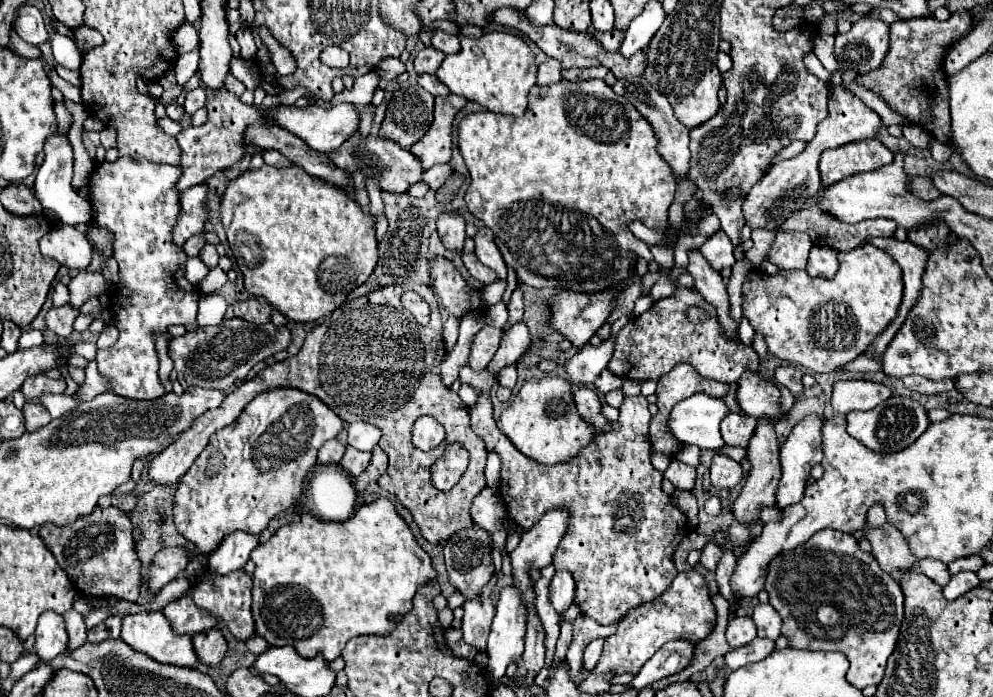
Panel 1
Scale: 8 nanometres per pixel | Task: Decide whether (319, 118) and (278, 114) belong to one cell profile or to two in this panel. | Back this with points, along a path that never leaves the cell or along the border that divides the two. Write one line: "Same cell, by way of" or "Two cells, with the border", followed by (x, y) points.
Same cell, by way of (298, 118)

